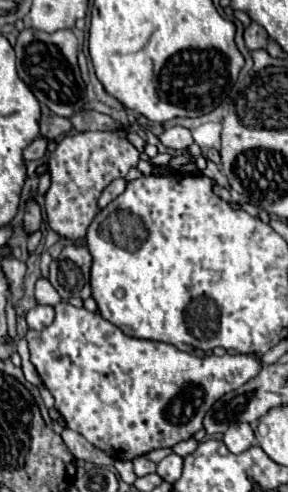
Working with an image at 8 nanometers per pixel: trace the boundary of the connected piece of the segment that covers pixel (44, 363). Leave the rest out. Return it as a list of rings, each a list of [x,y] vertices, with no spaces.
[[[58,303],[56,319],[46,329],[28,329],[26,341],[30,347],[32,363],[56,399],[56,409],[66,419],[68,429],[80,433],[94,447],[106,451],[114,459],[136,459],[148,451],[160,447],[174,447],[176,443],[190,439],[196,431],[202,429],[202,419],[206,411],[224,395],[230,393],[250,379],[254,379],[262,361],[256,353],[236,353],[236,355],[208,355],[194,357],[176,349],[174,345],[134,339],[124,335],[116,325],[106,321],[100,313],[90,313],[84,307],[78,309],[70,303]]]

